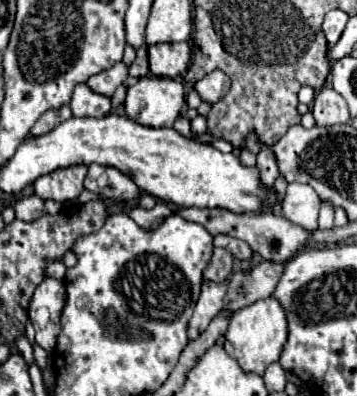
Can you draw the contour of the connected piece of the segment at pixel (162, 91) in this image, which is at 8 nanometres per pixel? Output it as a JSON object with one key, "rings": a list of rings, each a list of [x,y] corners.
{"rings":[[[141,77],[127,91],[125,115],[145,127],[173,127],[183,105],[185,91],[179,81]]]}

